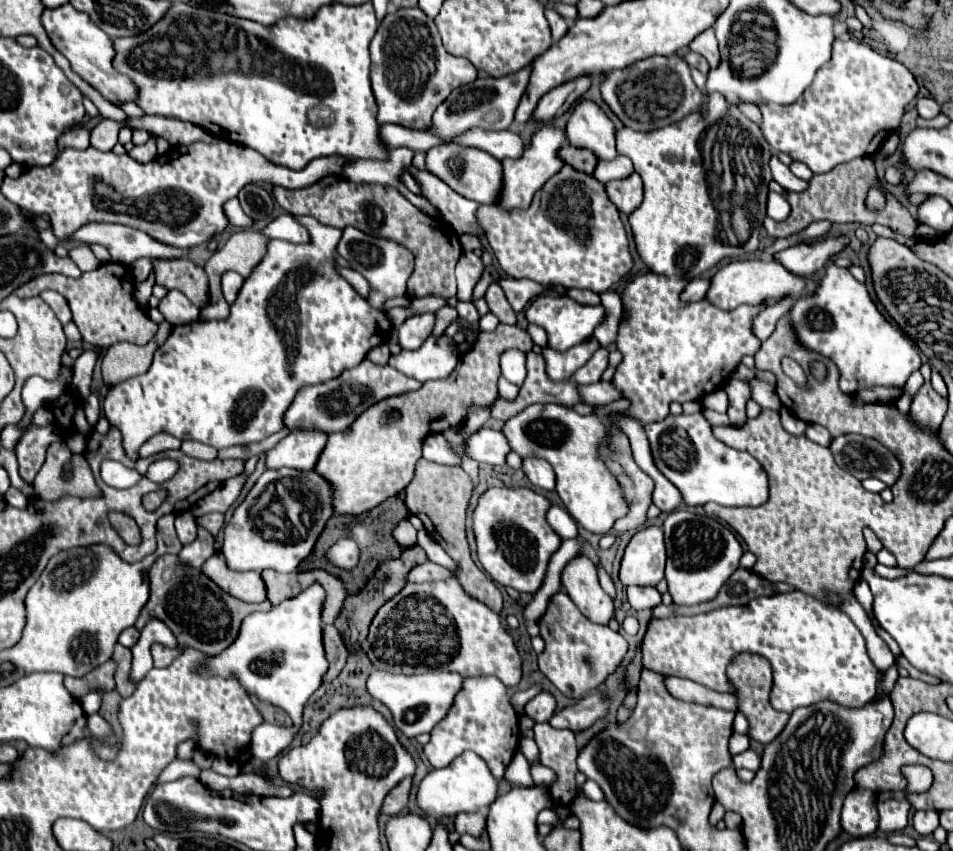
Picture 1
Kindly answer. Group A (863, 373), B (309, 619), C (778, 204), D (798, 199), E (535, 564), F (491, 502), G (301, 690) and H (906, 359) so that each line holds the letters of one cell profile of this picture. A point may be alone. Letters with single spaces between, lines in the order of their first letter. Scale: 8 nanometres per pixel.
A H
B G
C
D
E F

